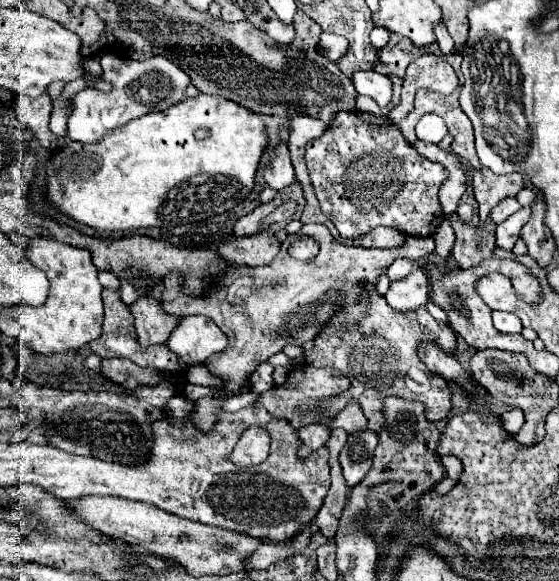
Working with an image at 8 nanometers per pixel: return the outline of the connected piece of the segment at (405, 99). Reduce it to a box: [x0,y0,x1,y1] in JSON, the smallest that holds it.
[389,54,457,124]

